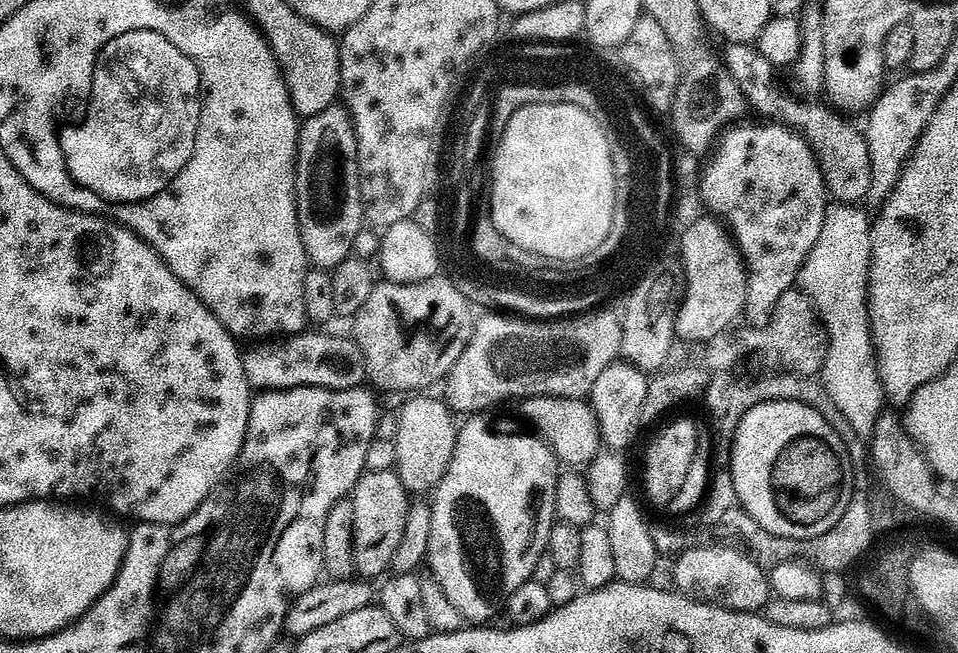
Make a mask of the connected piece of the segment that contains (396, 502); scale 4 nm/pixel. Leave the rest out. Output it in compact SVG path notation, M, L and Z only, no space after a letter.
M365 471L350 499L354 506L354 550L356 572L361 577L383 577L391 569L394 550L402 542L402 530L406 530L406 518L410 507L404 484L392 472Z

